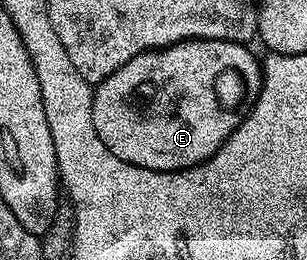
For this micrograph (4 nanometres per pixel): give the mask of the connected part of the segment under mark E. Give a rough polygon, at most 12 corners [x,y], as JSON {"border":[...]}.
{"border":[[230,40],[131,58],[93,88],[123,162],[202,164],[259,98]]}

